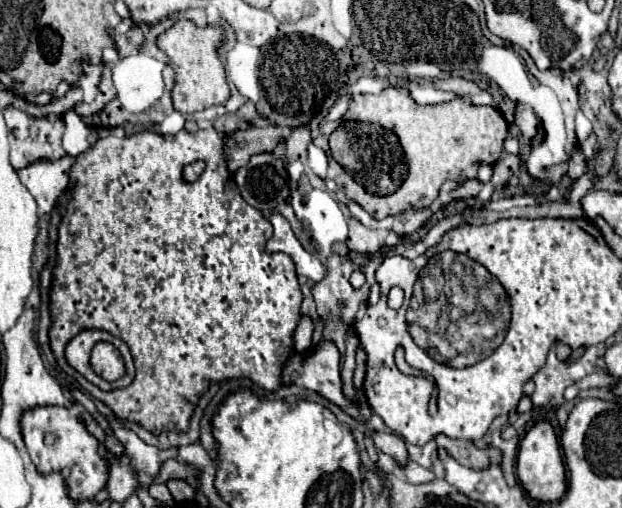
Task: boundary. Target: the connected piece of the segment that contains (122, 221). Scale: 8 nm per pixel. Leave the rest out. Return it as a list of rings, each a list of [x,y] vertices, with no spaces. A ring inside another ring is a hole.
[[[215,128],[197,130],[195,134],[189,134],[189,132],[183,130],[171,142],[165,140],[163,136],[159,136],[157,132],[149,132],[149,130],[133,134],[131,138],[119,138],[119,136],[111,134],[107,138],[99,138],[93,148],[83,152],[77,158],[77,162],[75,162],[75,166],[71,170],[71,180],[75,182],[75,186],[73,186],[73,200],[69,202],[65,218],[63,218],[63,222],[59,226],[59,240],[57,240],[57,258],[59,260],[57,260],[55,280],[53,282],[59,282],[59,266],[69,266],[69,268],[63,268],[63,270],[73,270],[73,274],[69,274],[69,282],[77,282],[77,288],[75,286],[73,288],[71,286],[65,288],[65,292],[67,290],[73,290],[73,292],[61,296],[61,300],[55,300],[55,304],[53,304],[53,286],[51,286],[51,310],[53,310],[53,326],[51,326],[51,332],[49,332],[51,350],[53,350],[61,370],[69,376],[74,376],[89,394],[95,394],[97,400],[101,400],[105,406],[109,406],[117,418],[129,420],[129,422],[137,422],[141,428],[149,430],[155,436],[165,432],[165,430],[187,432],[189,430],[189,420],[191,420],[191,416],[193,416],[193,412],[197,408],[199,398],[209,388],[209,382],[223,382],[223,380],[233,380],[233,378],[249,378],[253,384],[261,386],[263,390],[275,392],[281,386],[281,368],[285,366],[285,360],[289,360],[289,356],[295,352],[293,350],[293,332],[295,332],[295,328],[297,328],[297,324],[301,320],[299,308],[301,308],[301,300],[303,300],[303,294],[301,294],[299,282],[297,282],[297,274],[295,274],[295,264],[293,264],[293,260],[289,256],[271,256],[269,252],[265,252],[265,242],[273,234],[273,226],[271,226],[271,222],[267,222],[263,218],[263,214],[259,210],[255,210],[253,206],[249,206],[241,198],[239,188],[237,188],[237,184],[233,180],[233,174],[227,168],[223,146],[225,146],[225,140]],[[195,160],[203,160],[207,166],[205,166],[205,172],[193,184],[187,184],[181,178],[181,170],[183,170],[185,164],[195,162]],[[89,270],[113,270],[117,274],[111,274],[113,276],[111,282],[101,284],[101,282],[95,280],[95,274],[89,274]],[[87,328],[111,332],[113,336],[119,336],[123,342],[127,342],[127,346],[131,350],[131,356],[133,356],[133,362],[135,362],[135,374],[137,374],[127,388],[103,392],[97,386],[89,384],[85,378],[67,364],[67,360],[65,360],[65,346],[67,346],[67,342],[73,336],[77,336],[81,330],[87,330]]]

